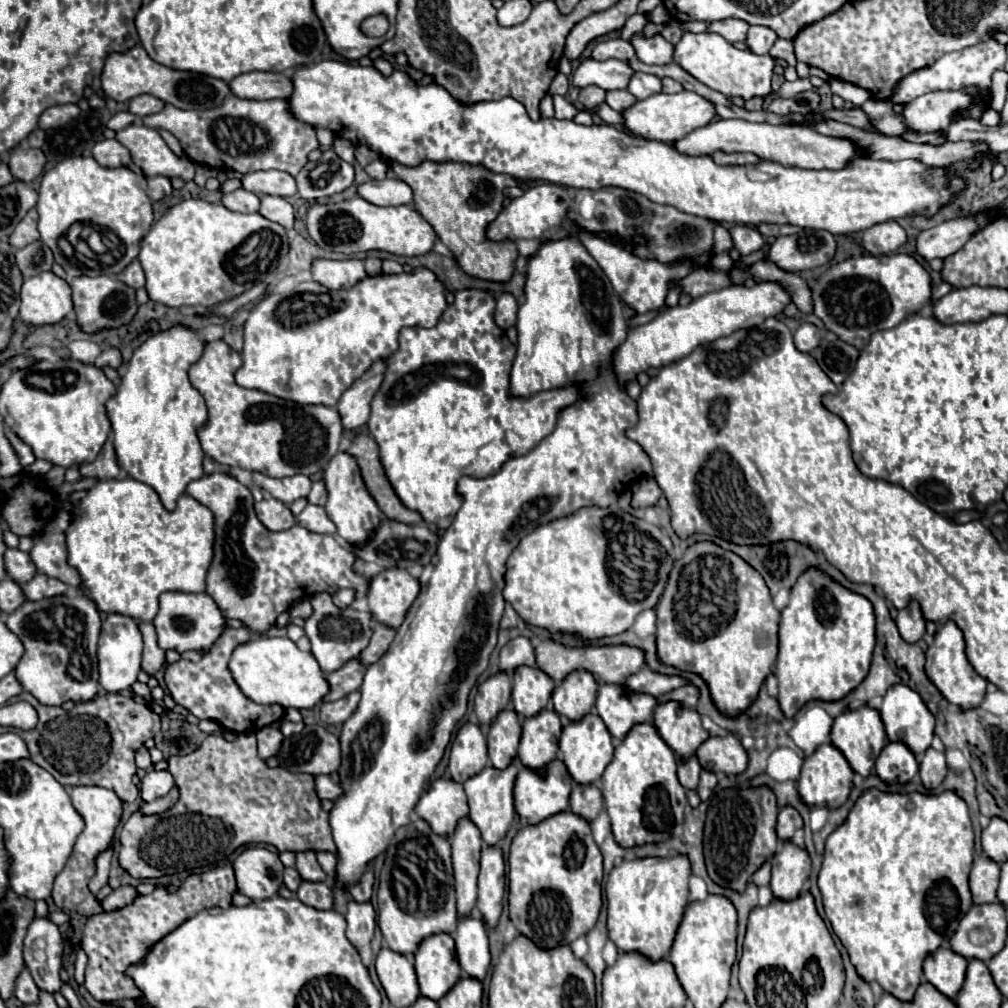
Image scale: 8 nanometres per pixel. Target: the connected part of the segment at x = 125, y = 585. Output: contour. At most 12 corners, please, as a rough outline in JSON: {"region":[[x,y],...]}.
{"region":[[101,480],[67,532],[99,610],[203,592],[213,512]]}

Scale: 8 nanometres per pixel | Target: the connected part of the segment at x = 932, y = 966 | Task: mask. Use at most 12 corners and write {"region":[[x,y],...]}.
{"region":[[951,948],[929,954],[923,974],[951,1002],[963,988],[967,960]]}

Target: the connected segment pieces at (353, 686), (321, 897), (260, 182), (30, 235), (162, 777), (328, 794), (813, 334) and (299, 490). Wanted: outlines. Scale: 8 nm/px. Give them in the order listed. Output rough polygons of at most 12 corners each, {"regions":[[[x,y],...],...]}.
{"regions":[[[353,658],[329,672],[331,692],[325,702],[361,688],[365,664]],[[301,882],[297,896],[317,910],[335,904],[329,882]],[[281,170],[241,178],[253,194],[295,196],[295,178]],[[37,212],[29,214],[17,224],[9,236],[13,248],[25,248],[39,240]],[[147,770],[139,790],[145,802],[169,794],[175,786],[167,770]],[[337,774],[315,776],[317,794],[323,800],[341,796]],[[803,322],[795,334],[799,352],[811,352],[821,342],[817,326]],[[253,472],[253,482],[273,498],[291,504],[307,496],[311,478],[303,474],[271,478]]]}

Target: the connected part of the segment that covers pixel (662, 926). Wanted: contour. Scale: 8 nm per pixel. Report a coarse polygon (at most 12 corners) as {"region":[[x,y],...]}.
{"region":[[685,856],[617,864],[607,930],[665,960],[689,906]]}

